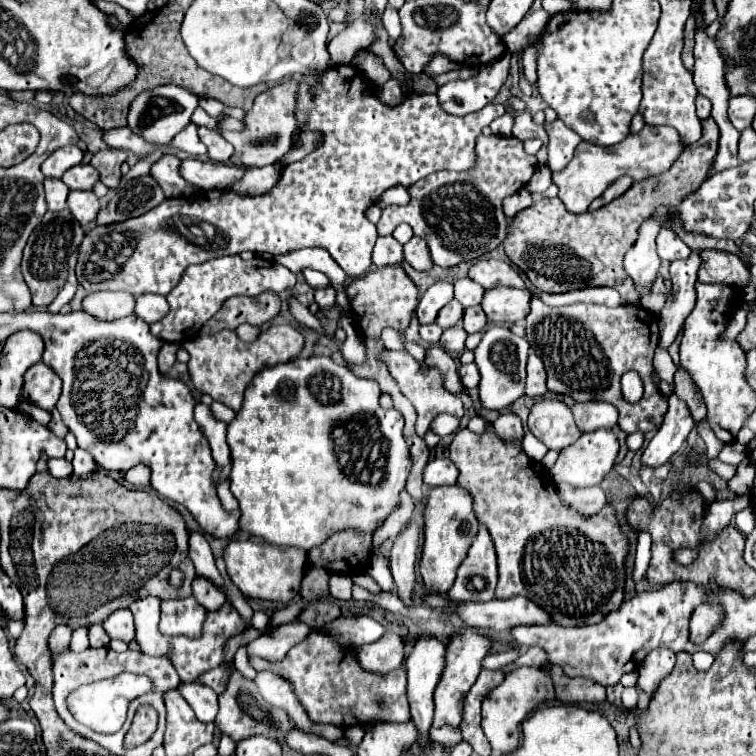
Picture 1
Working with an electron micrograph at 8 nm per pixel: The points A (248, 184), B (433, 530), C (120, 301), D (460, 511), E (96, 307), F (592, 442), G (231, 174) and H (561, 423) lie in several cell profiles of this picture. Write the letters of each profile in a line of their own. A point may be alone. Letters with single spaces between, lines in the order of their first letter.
A
B D
C E
F
G
H

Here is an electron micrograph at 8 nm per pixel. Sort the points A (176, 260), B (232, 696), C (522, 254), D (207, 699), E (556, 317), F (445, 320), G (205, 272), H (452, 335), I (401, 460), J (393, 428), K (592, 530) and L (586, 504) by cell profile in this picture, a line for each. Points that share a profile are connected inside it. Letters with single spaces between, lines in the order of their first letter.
A
B
C
D
E
F
G
H
I J
K
L

